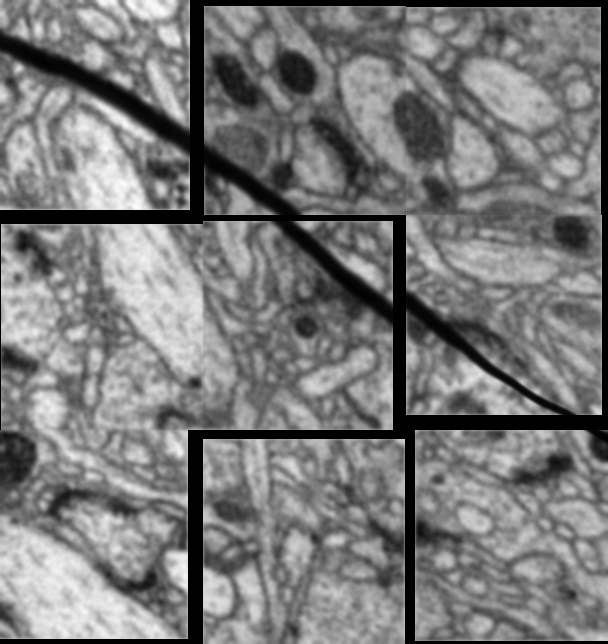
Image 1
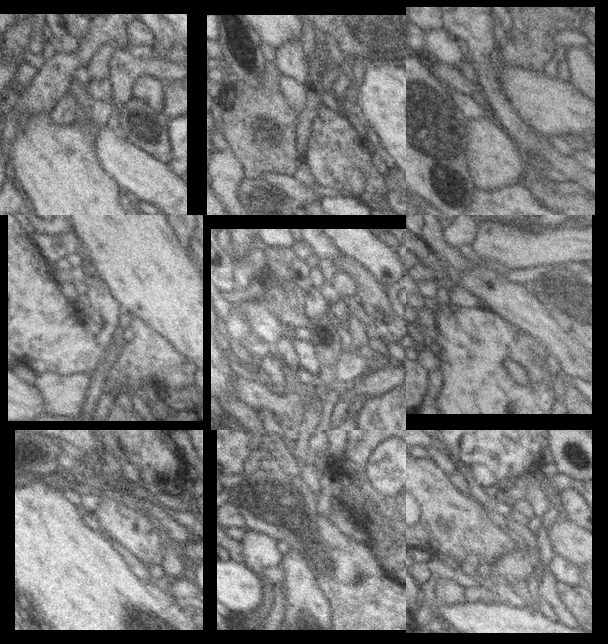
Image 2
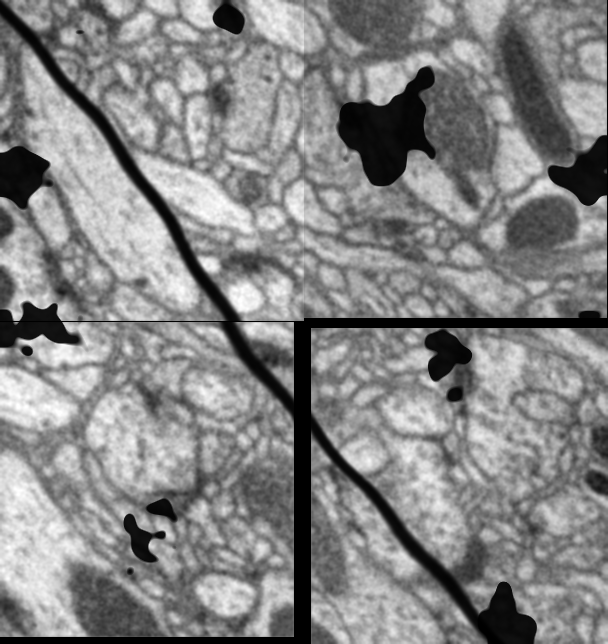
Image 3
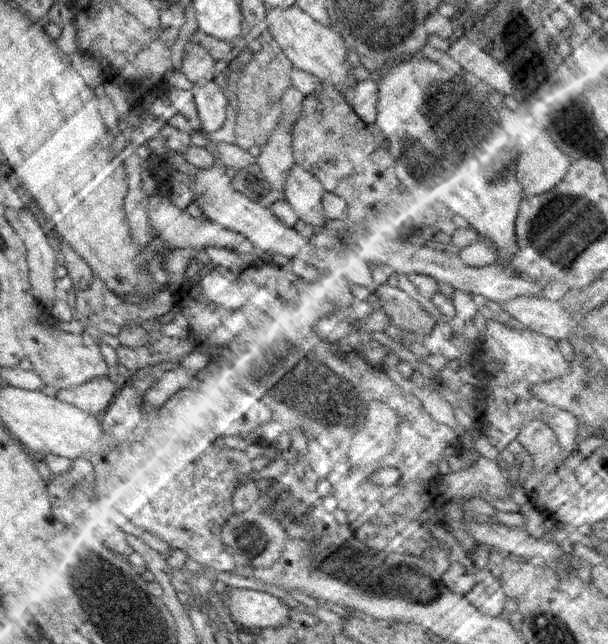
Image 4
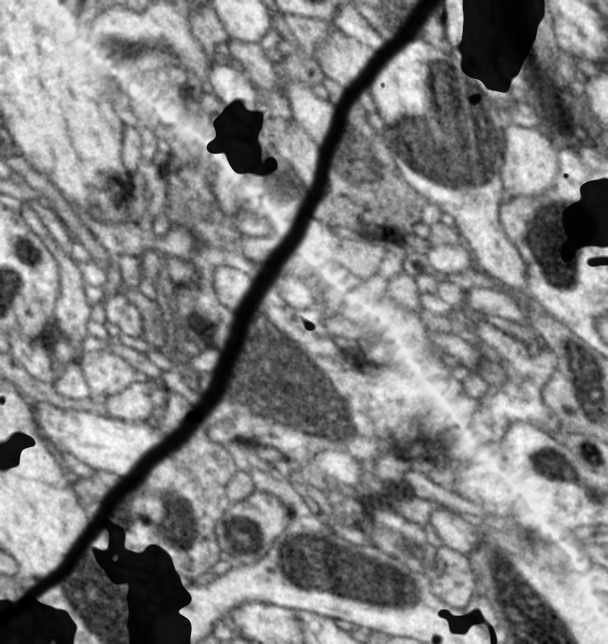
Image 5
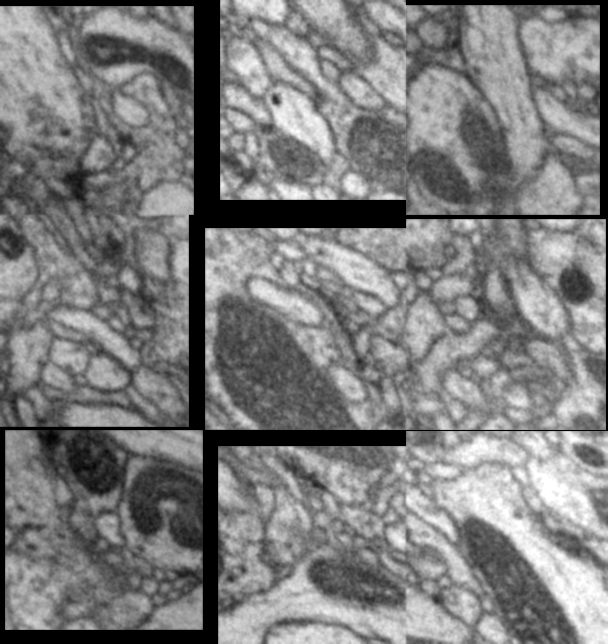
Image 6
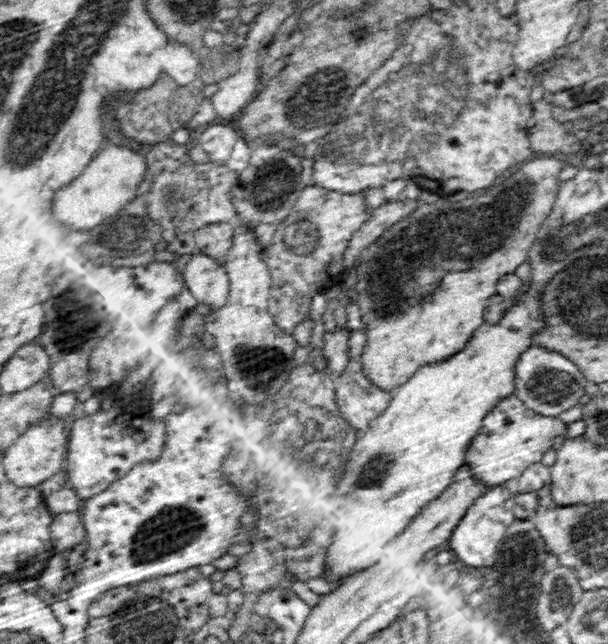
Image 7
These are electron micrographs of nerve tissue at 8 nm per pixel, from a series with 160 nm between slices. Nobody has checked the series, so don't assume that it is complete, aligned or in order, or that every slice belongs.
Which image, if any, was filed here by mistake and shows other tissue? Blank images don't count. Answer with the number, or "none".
7

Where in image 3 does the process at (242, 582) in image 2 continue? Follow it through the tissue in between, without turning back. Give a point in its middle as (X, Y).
(220, 595)

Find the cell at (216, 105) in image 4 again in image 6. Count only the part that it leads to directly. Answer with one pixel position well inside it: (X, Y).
(242, 59)

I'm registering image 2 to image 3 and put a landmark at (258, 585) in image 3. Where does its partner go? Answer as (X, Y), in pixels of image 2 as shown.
(275, 584)

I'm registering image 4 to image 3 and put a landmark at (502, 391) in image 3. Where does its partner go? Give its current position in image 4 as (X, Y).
(508, 374)

